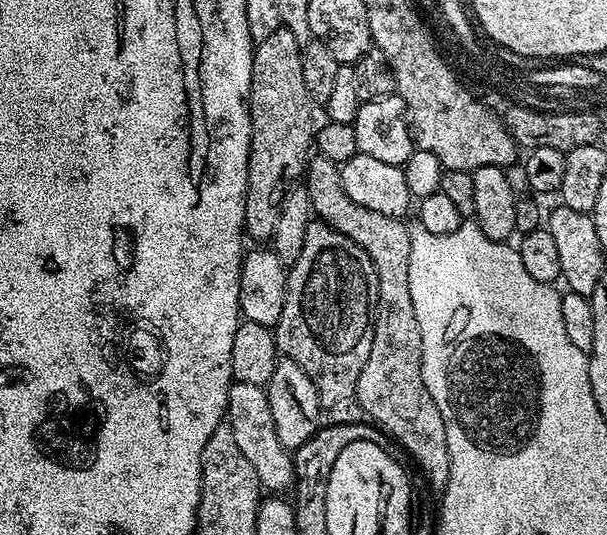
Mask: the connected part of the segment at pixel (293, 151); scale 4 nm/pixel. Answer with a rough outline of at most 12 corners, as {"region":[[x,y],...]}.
{"region":[[254,45],[244,232],[269,241],[316,140],[302,50]]}

